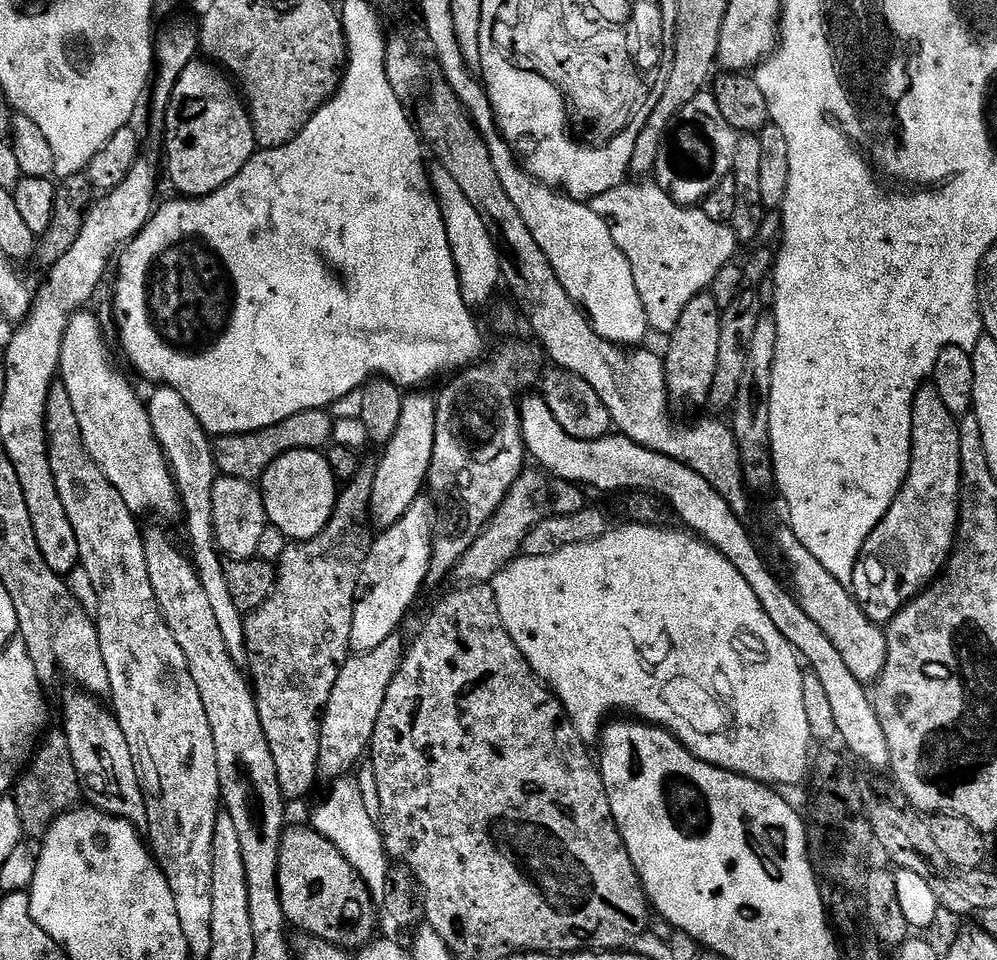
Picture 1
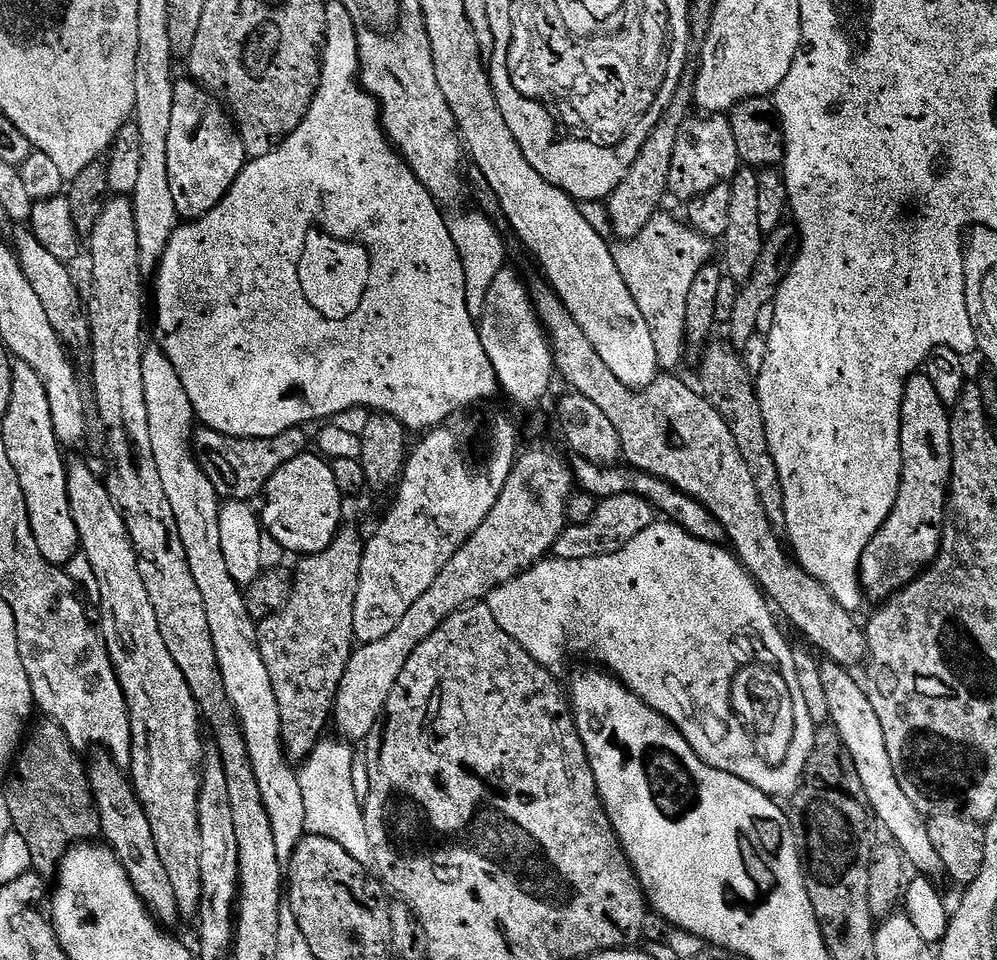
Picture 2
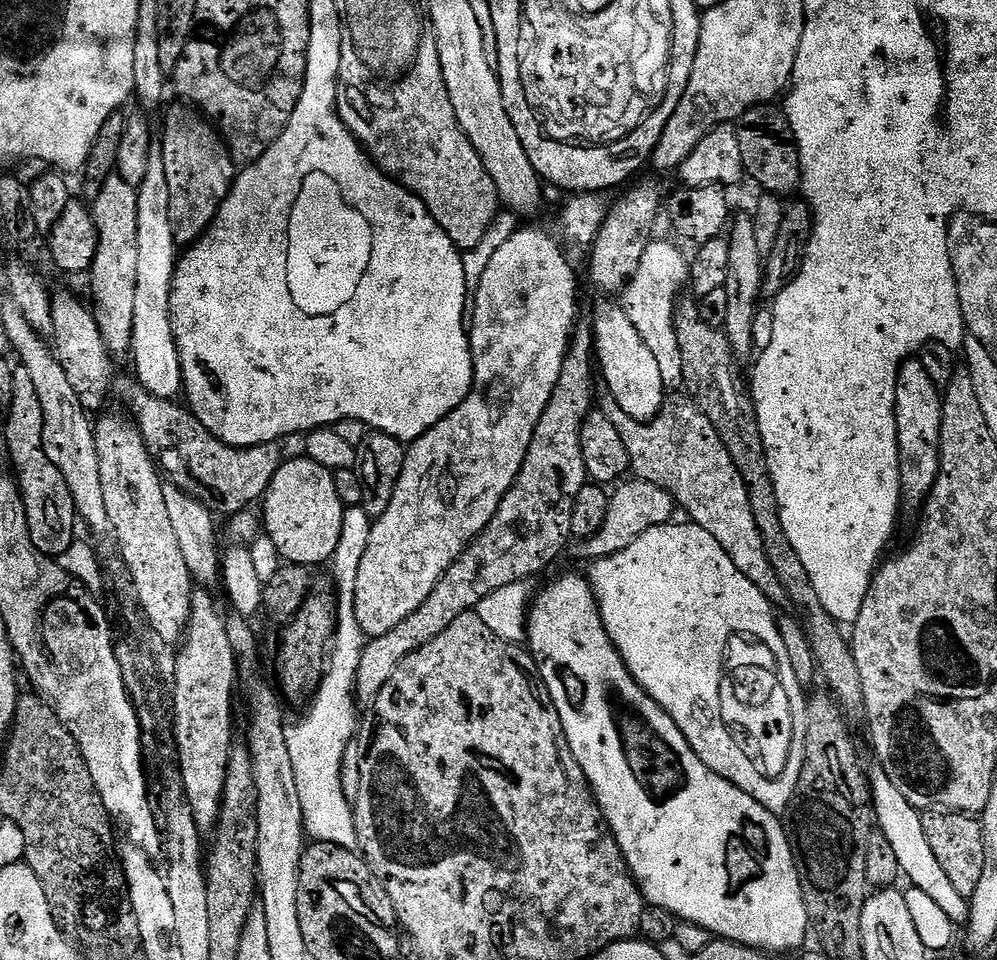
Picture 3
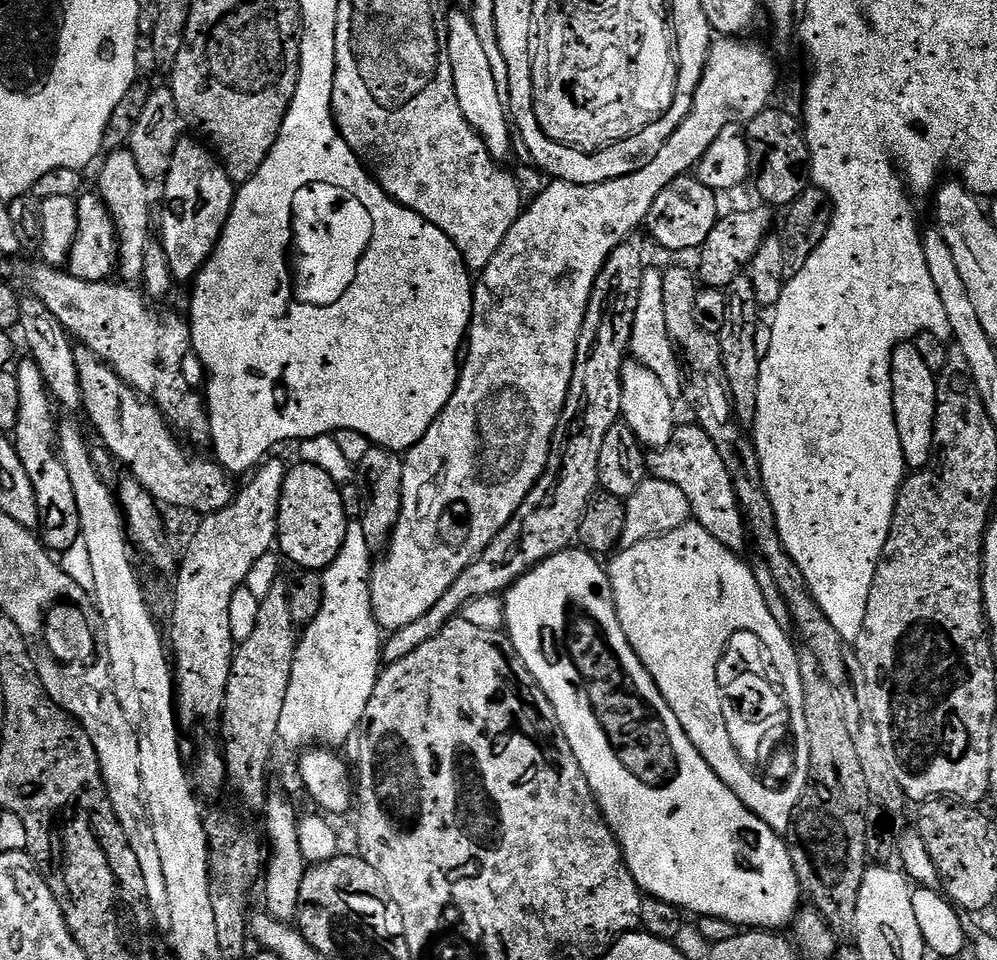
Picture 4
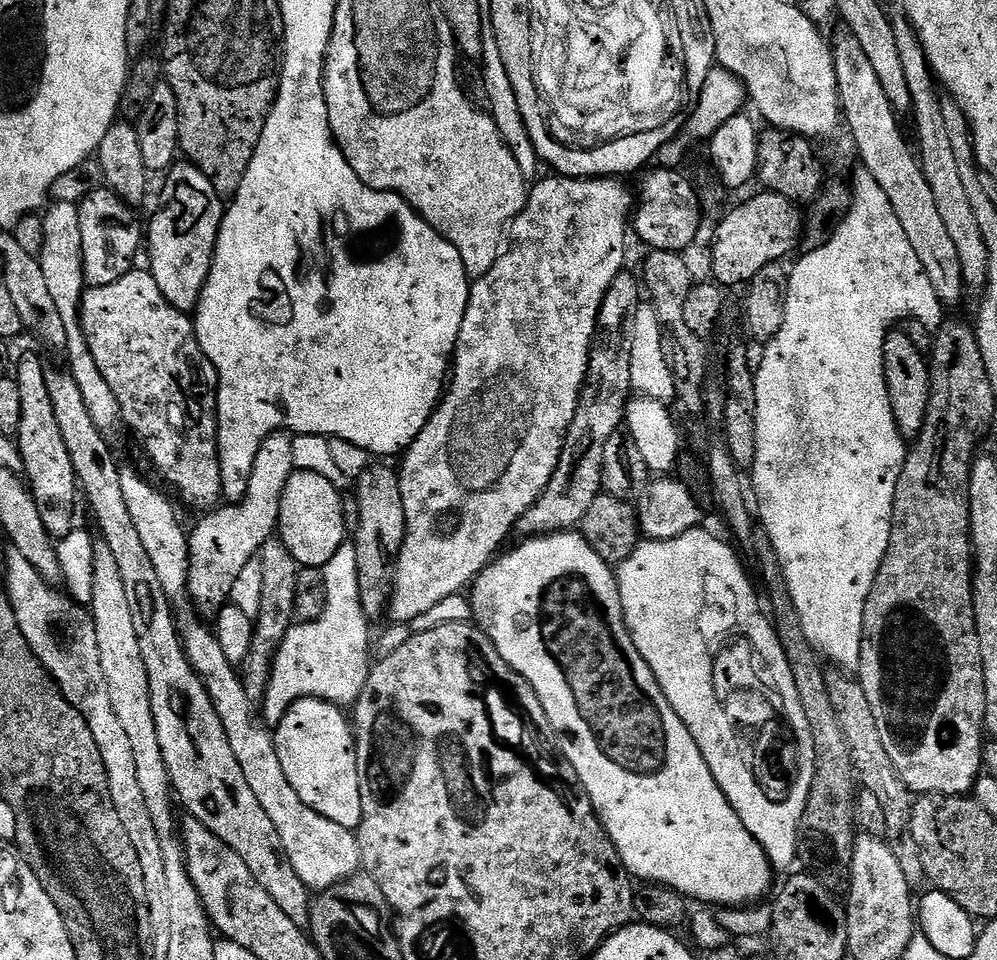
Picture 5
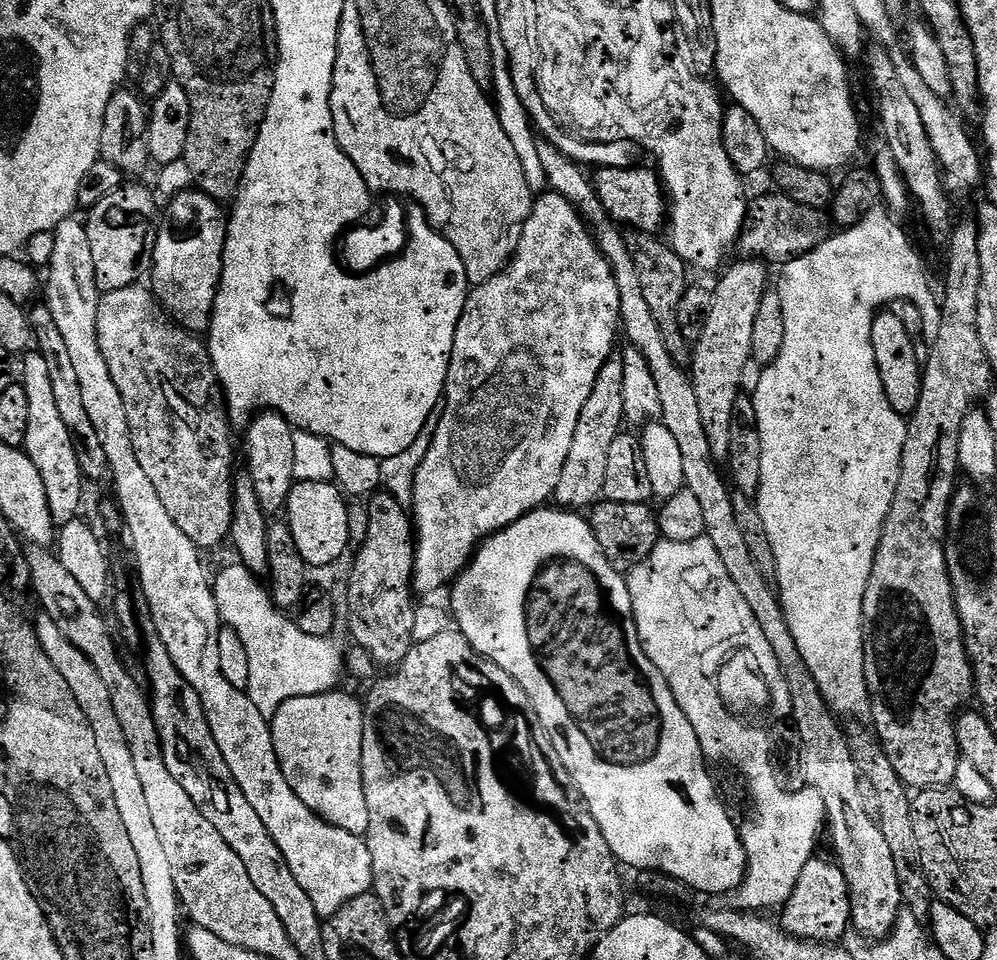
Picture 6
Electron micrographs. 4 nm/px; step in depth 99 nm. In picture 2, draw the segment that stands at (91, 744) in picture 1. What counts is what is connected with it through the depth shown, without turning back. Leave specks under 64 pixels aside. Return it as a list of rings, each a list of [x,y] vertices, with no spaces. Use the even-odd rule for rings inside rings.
[[[97,751],[97,756],[87,761],[88,781],[92,787],[92,797],[96,803],[96,809],[100,815],[100,831],[103,839],[109,848],[116,853],[122,862],[134,890],[142,898],[144,907],[160,921],[161,925],[172,926],[175,920],[181,919],[178,910],[178,902],[174,898],[174,886],[170,886],[170,877],[167,876],[165,868],[162,866],[162,858],[158,858],[158,846],[154,846],[154,834],[150,830],[150,818],[146,818],[142,802],[136,796],[136,790],[132,786],[132,781],[126,775],[125,769],[120,768],[112,761],[107,752]]]

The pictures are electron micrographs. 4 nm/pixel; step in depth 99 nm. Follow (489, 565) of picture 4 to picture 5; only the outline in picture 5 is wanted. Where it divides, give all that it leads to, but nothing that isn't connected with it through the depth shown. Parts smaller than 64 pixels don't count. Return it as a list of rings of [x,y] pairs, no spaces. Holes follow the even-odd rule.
[[[631,271],[619,272],[600,303],[600,322],[596,325],[596,339],[592,341],[592,356],[588,360],[588,374],[584,378],[584,391],[580,393],[580,401],[574,414],[574,422],[568,428],[568,437],[564,439],[564,449],[560,455],[558,466],[546,486],[546,490],[538,498],[538,502],[522,517],[518,525],[521,537],[535,538],[551,536],[554,532],[566,532],[575,529],[582,522],[586,510],[590,510],[590,502],[601,495],[604,483],[604,451],[606,442],[625,423],[630,393],[633,391],[630,378],[630,346],[632,345],[632,323],[636,320],[638,310],[642,307],[642,284],[630,274]]]

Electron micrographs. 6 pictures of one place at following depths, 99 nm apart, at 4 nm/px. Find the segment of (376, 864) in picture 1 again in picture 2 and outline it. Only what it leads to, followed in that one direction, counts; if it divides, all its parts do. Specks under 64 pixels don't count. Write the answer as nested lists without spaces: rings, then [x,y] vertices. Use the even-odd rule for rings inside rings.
[[[321,739],[299,769],[299,786],[305,799],[304,829],[309,835],[330,838],[356,862],[369,867],[373,850],[366,833],[363,802],[370,794],[368,753],[365,749],[355,755],[349,743],[336,739]]]

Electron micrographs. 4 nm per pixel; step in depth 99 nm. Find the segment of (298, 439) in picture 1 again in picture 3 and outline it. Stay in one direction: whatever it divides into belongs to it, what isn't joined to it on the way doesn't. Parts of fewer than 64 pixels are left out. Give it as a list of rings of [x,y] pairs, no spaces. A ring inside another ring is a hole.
[[[139,386],[133,388],[128,400],[136,411],[134,420],[149,452],[167,475],[168,472],[176,476],[179,472],[188,471],[228,514],[251,509],[255,500],[256,503],[263,501],[274,474],[278,474],[286,459],[285,453],[280,453],[279,443],[235,448],[210,434],[208,427],[187,407],[179,408],[176,400],[152,396]]]

